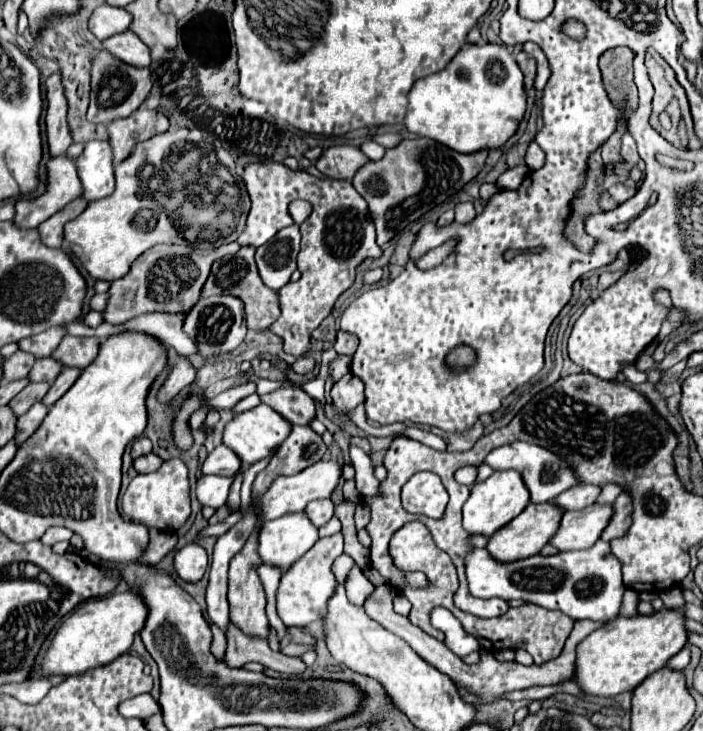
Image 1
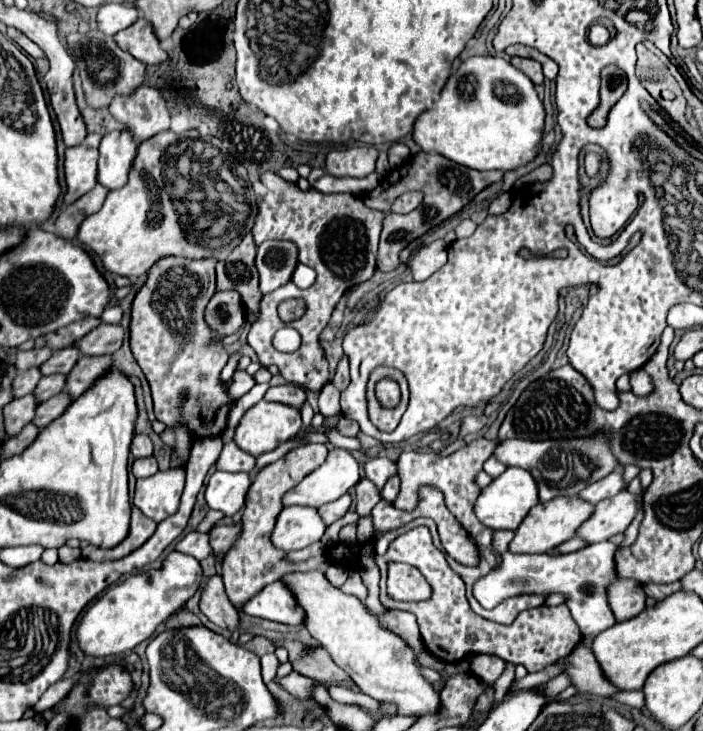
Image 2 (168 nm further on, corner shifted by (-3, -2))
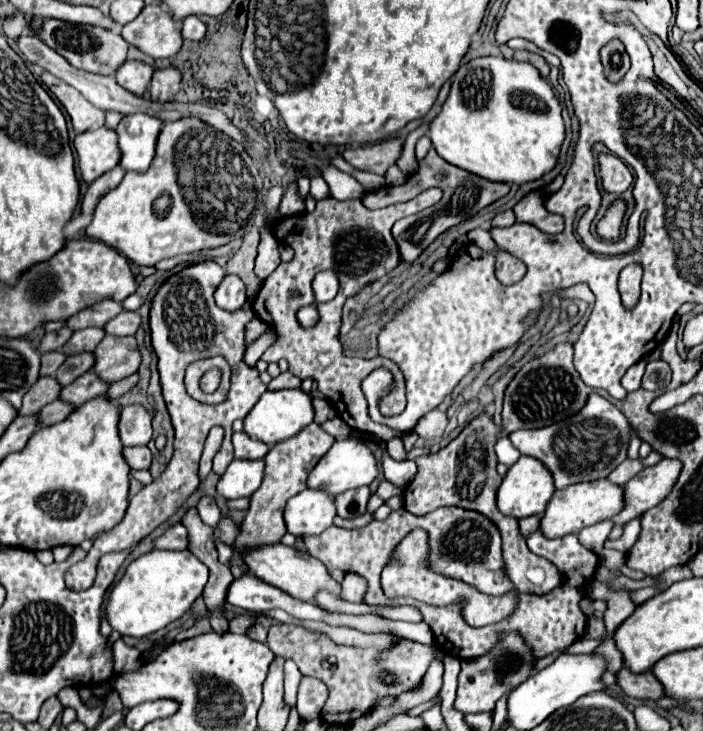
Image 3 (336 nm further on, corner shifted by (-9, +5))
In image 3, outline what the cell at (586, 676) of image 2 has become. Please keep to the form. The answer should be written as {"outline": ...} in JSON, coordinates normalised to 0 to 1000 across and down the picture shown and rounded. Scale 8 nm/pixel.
{"outline":[[[890,912],[882,915],[879,921],[879,934],[888,943],[890,951],[905,953],[905,956],[925,956],[925,959],[936,959],[942,953],[947,953],[945,940],[939,937],[939,932],[922,918],[922,921],[899,921]]]}

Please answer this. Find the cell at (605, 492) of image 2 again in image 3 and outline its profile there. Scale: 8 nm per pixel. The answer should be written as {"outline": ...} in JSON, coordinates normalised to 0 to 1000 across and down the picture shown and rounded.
{"outline":[[[890,628],[888,633],[882,633],[868,650],[865,650],[865,655],[871,658],[871,661],[876,661],[876,663],[888,663],[890,658],[896,658],[905,647],[910,647],[916,642],[916,636],[913,636],[913,628]]]}

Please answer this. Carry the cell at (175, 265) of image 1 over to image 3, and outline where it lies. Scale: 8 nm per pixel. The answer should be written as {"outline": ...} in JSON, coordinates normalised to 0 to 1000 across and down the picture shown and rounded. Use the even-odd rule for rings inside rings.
{"outline":[[[284,357],[279,363],[265,365],[253,376],[242,379],[225,398],[216,415],[213,425],[213,453],[216,453],[216,475],[225,486],[225,508],[230,521],[230,538],[233,549],[239,554],[239,565],[245,570],[245,581],[250,590],[248,601],[248,625],[239,633],[230,653],[216,658],[213,663],[205,663],[205,669],[185,683],[185,691],[179,696],[176,710],[171,718],[165,718],[159,726],[151,726],[139,732],[131,743],[131,751],[125,759],[102,773],[102,778],[94,784],[94,800],[100,806],[117,808],[125,806],[137,789],[137,773],[145,759],[162,756],[162,754],[179,754],[191,748],[202,735],[216,729],[228,715],[233,715],[265,683],[267,677],[282,666],[282,631],[287,622],[290,603],[296,598],[296,590],[304,581],[319,584],[319,609],[307,620],[304,631],[304,647],[316,650],[327,631],[333,628],[330,614],[330,579],[333,573],[347,573],[356,560],[364,554],[370,540],[378,535],[378,527],[367,516],[367,505],[353,502],[347,497],[347,450],[350,442],[364,434],[361,425],[319,425],[304,415],[304,395],[310,393],[313,382],[319,379],[319,368],[304,357]],[[302,486],[319,486],[330,502],[330,529],[324,538],[324,546],[310,554],[290,554],[267,543],[262,532],[262,508],[270,497],[282,491],[293,491]]]}

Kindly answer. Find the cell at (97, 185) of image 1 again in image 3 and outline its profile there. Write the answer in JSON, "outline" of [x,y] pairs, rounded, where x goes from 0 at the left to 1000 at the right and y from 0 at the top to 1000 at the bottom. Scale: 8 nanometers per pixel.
{"outline":[[[208,155],[179,157],[171,166],[165,182],[171,187],[171,207],[174,207],[171,226],[176,231],[182,234],[211,231],[211,226],[219,218],[222,190],[230,171],[233,168],[225,160]]]}

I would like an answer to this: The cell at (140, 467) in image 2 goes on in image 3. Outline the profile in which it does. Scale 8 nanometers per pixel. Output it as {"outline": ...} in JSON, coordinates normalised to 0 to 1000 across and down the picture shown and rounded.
{"outline":[[[208,609],[176,611],[176,628],[188,642],[211,642],[216,633],[216,620]]]}

